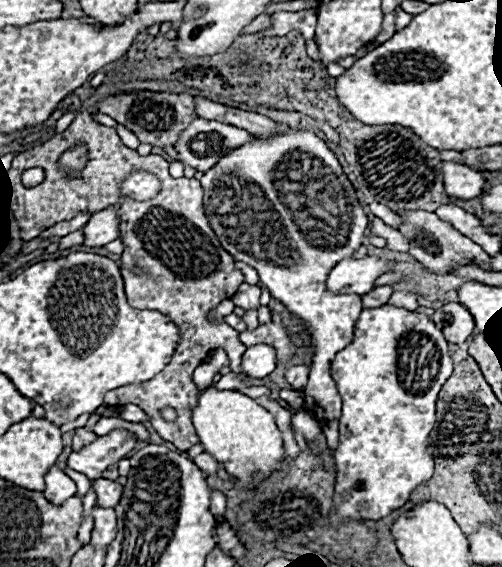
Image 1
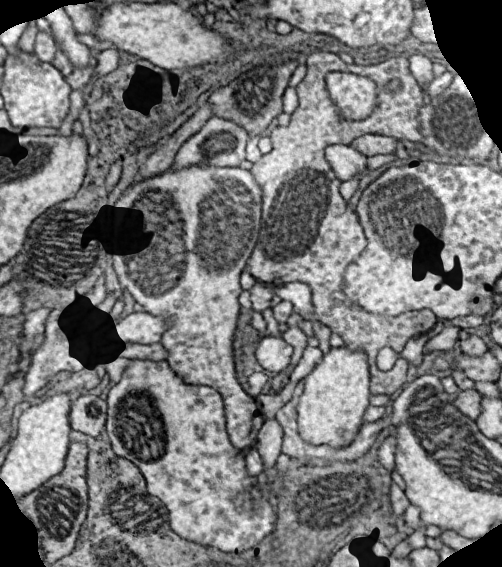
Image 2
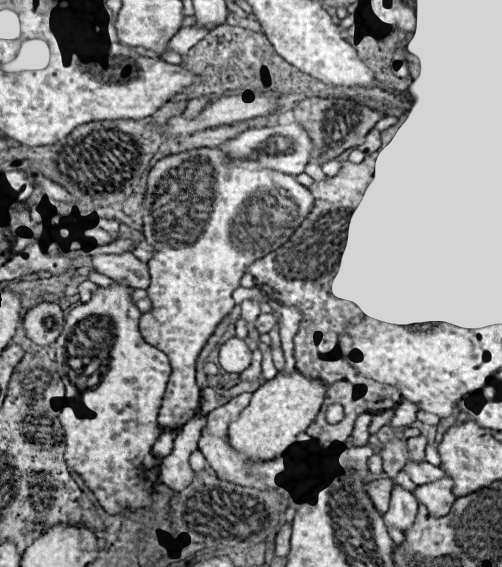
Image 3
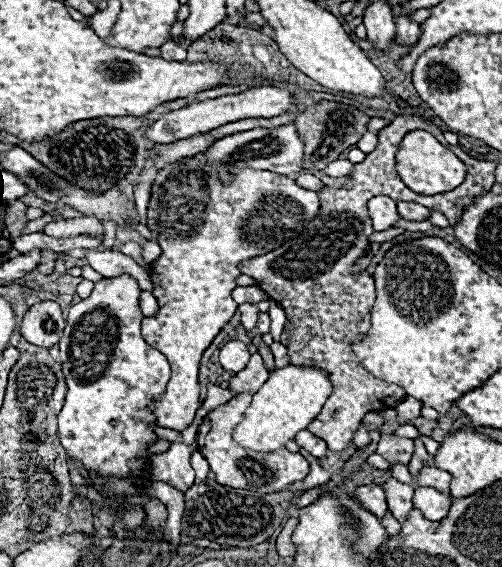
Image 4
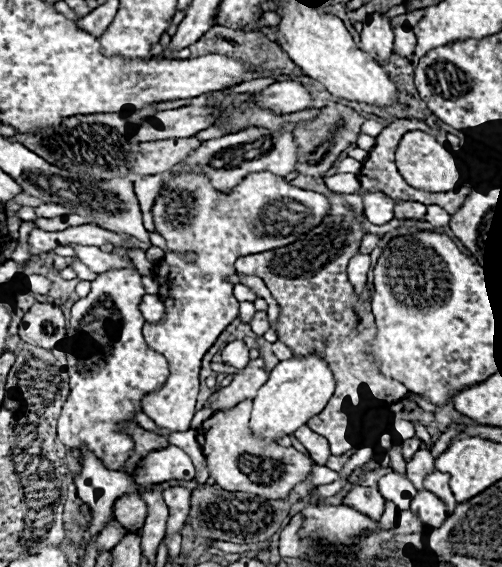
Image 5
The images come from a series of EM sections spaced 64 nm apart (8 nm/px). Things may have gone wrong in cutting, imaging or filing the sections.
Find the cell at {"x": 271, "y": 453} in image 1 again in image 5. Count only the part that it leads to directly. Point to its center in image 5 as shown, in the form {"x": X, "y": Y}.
{"x": 298, "y": 389}

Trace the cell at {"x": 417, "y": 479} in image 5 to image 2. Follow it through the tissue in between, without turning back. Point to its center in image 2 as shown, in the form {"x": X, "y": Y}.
{"x": 474, "y": 346}

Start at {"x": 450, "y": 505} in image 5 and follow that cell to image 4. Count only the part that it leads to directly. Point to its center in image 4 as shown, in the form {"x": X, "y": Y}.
{"x": 429, "y": 476}

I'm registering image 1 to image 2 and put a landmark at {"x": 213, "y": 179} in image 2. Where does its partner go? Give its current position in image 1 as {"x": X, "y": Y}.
{"x": 234, "y": 174}

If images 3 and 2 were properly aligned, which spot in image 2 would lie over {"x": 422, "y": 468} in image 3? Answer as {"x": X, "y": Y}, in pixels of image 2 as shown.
{"x": 489, "y": 365}

